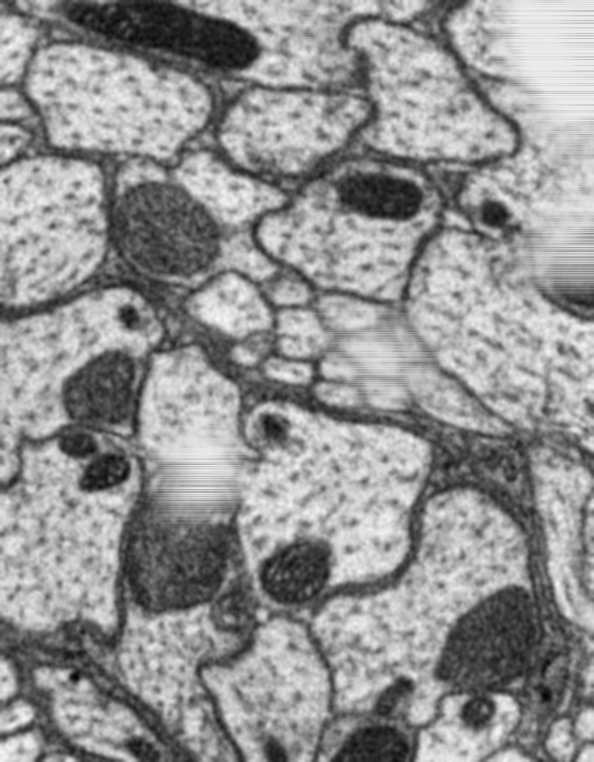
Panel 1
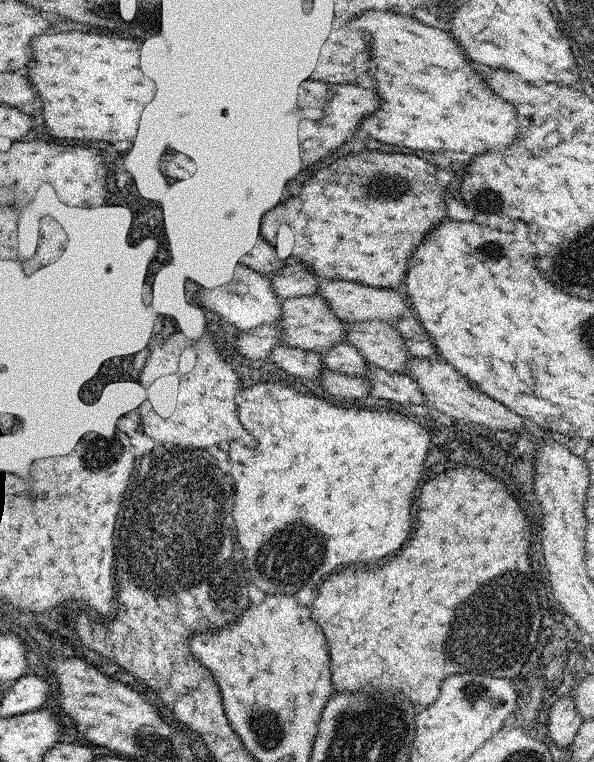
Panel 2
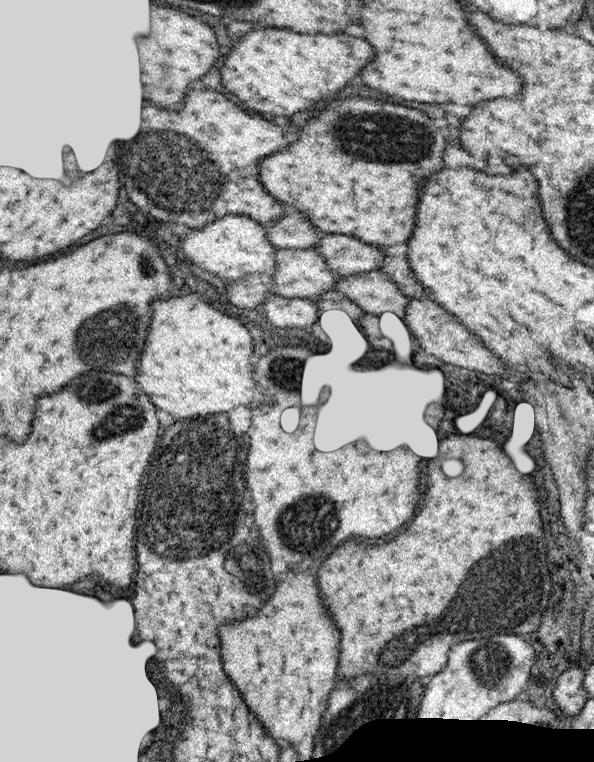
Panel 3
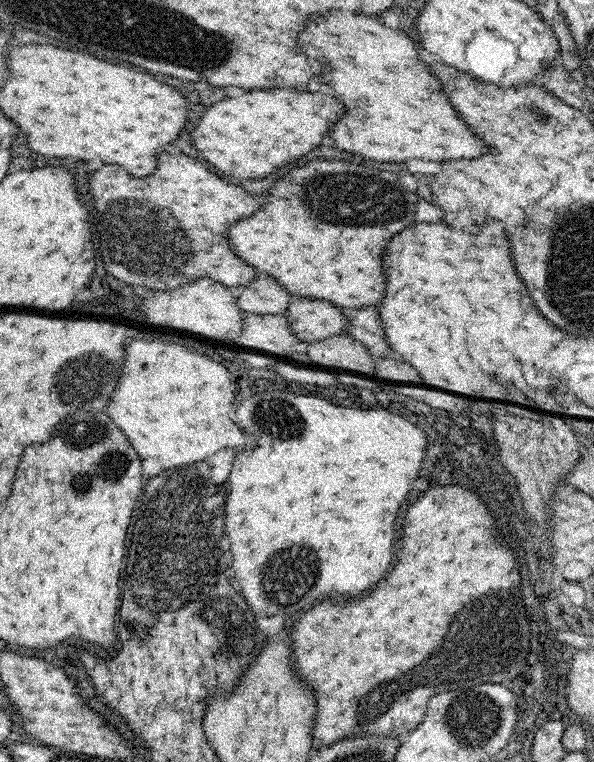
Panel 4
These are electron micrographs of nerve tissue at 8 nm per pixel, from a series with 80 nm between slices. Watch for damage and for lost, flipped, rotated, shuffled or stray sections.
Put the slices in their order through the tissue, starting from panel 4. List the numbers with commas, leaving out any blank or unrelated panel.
4, 3, 1, 2

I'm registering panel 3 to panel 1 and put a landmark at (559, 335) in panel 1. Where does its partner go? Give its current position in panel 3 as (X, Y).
(575, 280)

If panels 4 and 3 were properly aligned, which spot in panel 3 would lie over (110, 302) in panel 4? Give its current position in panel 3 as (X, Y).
(128, 230)

